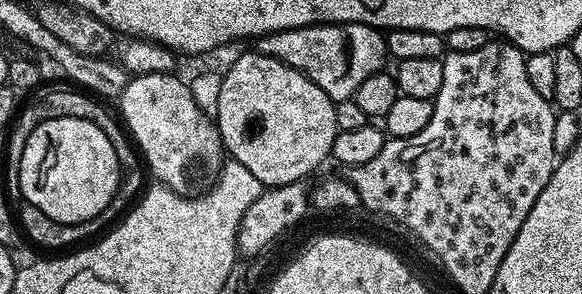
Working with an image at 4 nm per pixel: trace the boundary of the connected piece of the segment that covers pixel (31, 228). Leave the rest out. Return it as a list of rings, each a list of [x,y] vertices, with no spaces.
[[[85,93],[80,99],[76,99],[76,107],[88,107],[89,121],[98,125],[98,129],[102,129],[102,133],[106,133],[106,137],[110,137],[110,145],[114,145],[114,153],[118,157],[118,161],[124,159],[124,164],[120,166],[121,177],[118,189],[114,193],[110,205],[106,205],[106,209],[102,209],[102,213],[98,213],[98,217],[90,217],[90,221],[82,221],[81,223],[55,223],[53,219],[46,217],[46,213],[42,213],[34,205],[21,202],[18,207],[19,222],[26,235],[36,235],[35,246],[37,248],[72,249],[85,241],[95,240],[101,233],[107,232],[129,210],[130,204],[141,194],[142,188],[145,186],[144,177],[146,178],[146,175],[142,170],[142,159],[129,132],[122,126],[121,120],[115,114],[112,116],[103,105],[105,104],[99,98],[88,93]]]

